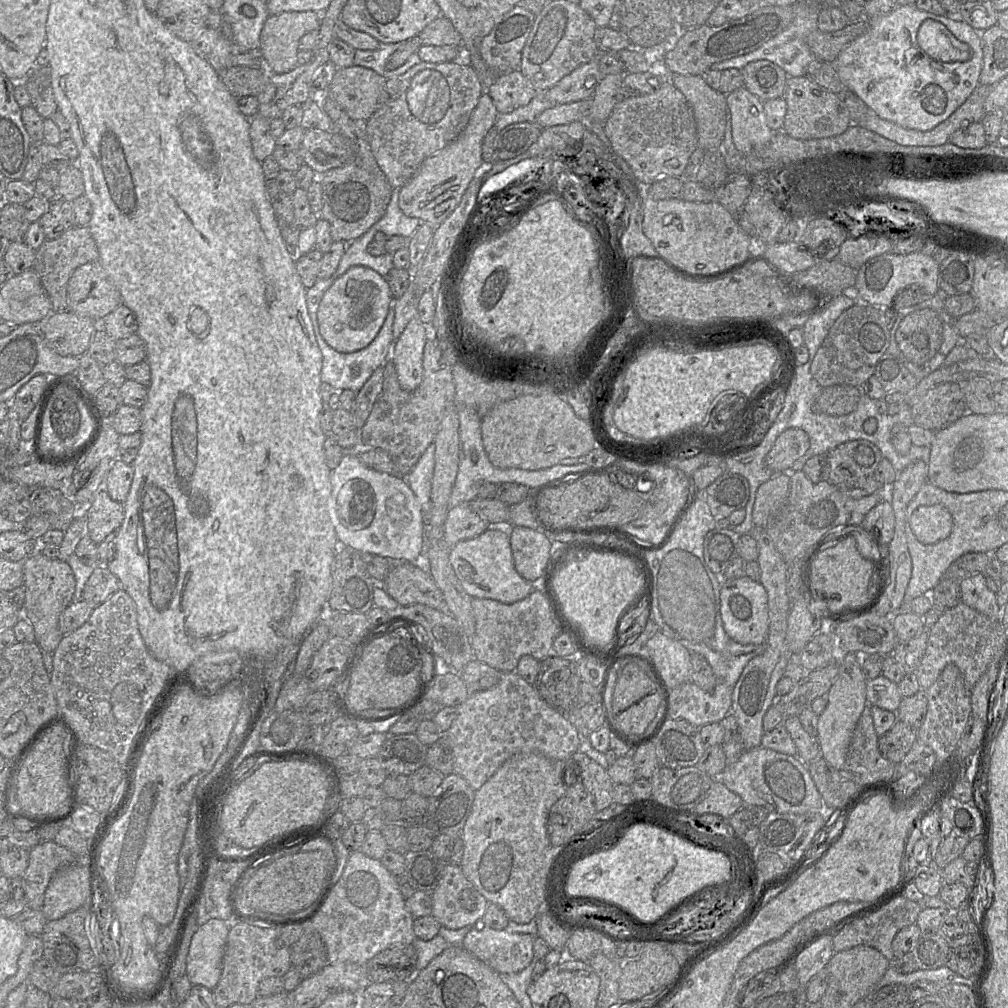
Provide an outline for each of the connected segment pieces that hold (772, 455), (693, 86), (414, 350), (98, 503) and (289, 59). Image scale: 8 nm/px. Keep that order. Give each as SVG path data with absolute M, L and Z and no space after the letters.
M790 428L782 432L765 457L765 465L773 473L789 473L792 465L800 459L810 447L806 432Z
M669 74L669 80L683 93L693 110L698 147L708 150L721 146L726 123L727 94L712 89L703 75Z
M415 316L407 324L397 341L392 340L387 362L394 363L401 388L414 391L423 379L423 355L427 342L424 323Z
M105 489L95 495L87 513L87 534L99 545L124 520L123 503L114 501Z
M313 11L283 12L266 20L260 35L259 55L270 73L283 74L298 67L297 54L300 39L307 33L319 30L322 13Z

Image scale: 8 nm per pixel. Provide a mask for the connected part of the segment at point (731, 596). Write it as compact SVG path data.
M747 576L722 579L720 614L726 634L735 642L744 645L766 643L769 632L768 595L760 582Z

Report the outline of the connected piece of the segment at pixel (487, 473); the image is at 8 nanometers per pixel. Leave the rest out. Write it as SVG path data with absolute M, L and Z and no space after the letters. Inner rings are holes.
M458 410L459 415L459 469L456 480L449 499L449 509L454 508L461 503L469 503L478 497L479 482L490 482L493 484L502 484L508 482L520 483L530 489L556 477L565 474L568 471L582 471L592 466L583 464L563 465L556 464L552 467L540 470L525 470L518 468L499 469L494 467L484 450L481 419L476 413L470 410Z

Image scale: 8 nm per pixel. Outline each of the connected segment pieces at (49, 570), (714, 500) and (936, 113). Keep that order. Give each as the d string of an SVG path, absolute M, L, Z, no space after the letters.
M40 551L22 561L26 599L23 617L33 626L36 643L43 652L54 653L63 638L59 628L59 619L63 611L72 603L76 580L66 561L49 559Z
M724 472L703 491L703 495L714 518L728 518L734 511L745 509L749 483L739 474Z
M896 5L887 14L876 17L866 17L866 19L868 19L867 31L847 45L839 53L833 65L846 89L857 95L880 118L891 121L904 128L928 131L947 119L961 104L965 102L979 85L979 76L983 64L981 32L972 28L968 23L957 16L935 15L920 10L915 5Z

